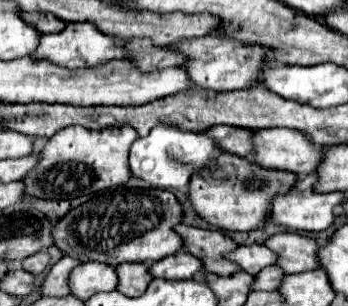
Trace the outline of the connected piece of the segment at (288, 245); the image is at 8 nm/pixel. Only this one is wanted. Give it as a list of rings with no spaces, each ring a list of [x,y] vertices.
[[[277,233],[269,237],[263,245],[277,255],[275,265],[279,265],[285,271],[285,275],[313,271],[319,267],[319,261],[315,257],[319,245],[311,237],[299,233]]]

